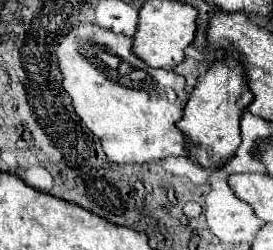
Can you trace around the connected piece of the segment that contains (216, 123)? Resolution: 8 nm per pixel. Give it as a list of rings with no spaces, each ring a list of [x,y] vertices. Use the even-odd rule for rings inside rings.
[[[224,57],[214,61],[210,69],[198,79],[194,91],[190,93],[190,101],[184,109],[184,117],[178,121],[178,129],[186,135],[194,145],[190,147],[192,159],[204,167],[210,167],[218,161],[230,159],[240,147],[240,117],[244,109],[252,101],[252,91],[248,87],[248,79],[244,77],[244,67],[240,61],[232,57]]]

